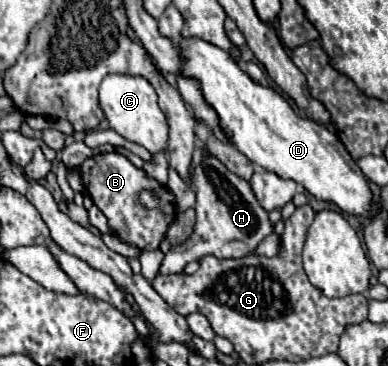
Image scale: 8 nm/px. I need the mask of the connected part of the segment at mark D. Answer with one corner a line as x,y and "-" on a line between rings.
198,38
180,40
184,74
202,84
206,102
218,112
222,128
230,134
230,142
254,164
304,186
314,198
336,204
350,216
366,216
372,208
372,190
354,162
342,148
338,136
326,126
300,118
292,106
272,88
252,82
228,52

